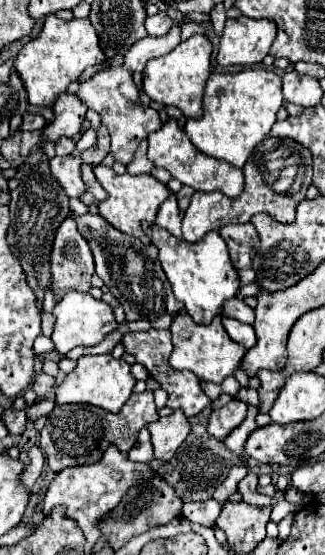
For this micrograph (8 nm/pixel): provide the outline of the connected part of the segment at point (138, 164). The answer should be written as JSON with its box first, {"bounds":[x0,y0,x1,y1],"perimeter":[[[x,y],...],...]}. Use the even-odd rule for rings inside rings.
{"bounds":[128,140,154,176],"perimeter":[[[142,140],[140,148],[138,148],[138,150],[136,150],[136,154],[134,154],[132,164],[128,164],[128,174],[132,174],[132,176],[148,174],[152,168],[154,168],[154,164],[146,158],[146,140]]]}

